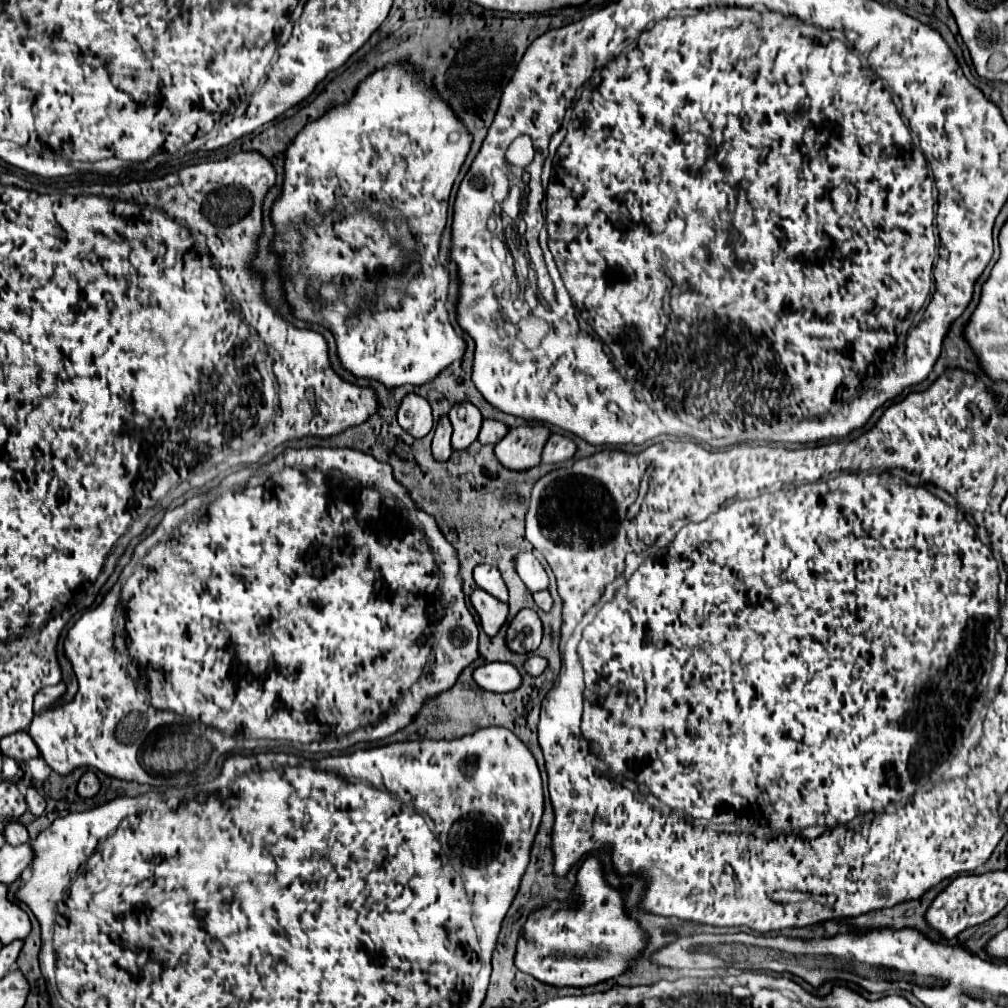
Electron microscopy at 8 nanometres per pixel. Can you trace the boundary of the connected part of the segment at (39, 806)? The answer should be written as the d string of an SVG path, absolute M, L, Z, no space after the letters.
M29 787L29 789L27 789L25 799L27 799L29 811L31 811L35 817L39 817L39 815L45 811L45 797L43 797L35 787Z

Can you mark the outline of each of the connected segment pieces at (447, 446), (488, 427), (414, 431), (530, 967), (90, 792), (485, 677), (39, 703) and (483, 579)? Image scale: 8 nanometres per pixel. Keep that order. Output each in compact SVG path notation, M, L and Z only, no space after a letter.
M447 415L437 421L433 437L433 457L437 461L447 461L451 455L451 421Z
M485 419L477 439L479 439L479 443L483 443L483 445L489 445L489 443L495 445L497 441L501 441L501 439L505 437L505 433L507 433L507 427L505 427L503 423L493 421L493 419Z
M409 393L397 411L397 421L413 437L417 437L417 439L425 437L433 427L431 407L429 407L427 399L423 399L417 393Z
M589 857L589 861L581 865L577 879L581 905L569 909L567 905L551 903L531 915L523 927L525 937L519 939L515 953L515 965L519 971L557 987L585 987L613 979L621 975L629 961L643 949L645 933L635 919L629 919L623 913L621 895L605 883L597 857Z
M85 771L83 777L79 779L79 785L77 785L77 793L81 797L93 797L97 791L99 791L99 779L93 771Z
M485 663L473 671L475 683L493 693L507 693L519 687L521 673L509 663Z
M59 683L59 685L53 685L53 687L43 687L43 689L35 695L35 711L41 711L43 707L53 705L65 691L67 691L65 683Z
M489 565L475 567L473 579L475 579L479 589L483 589L489 595L495 595L495 599L507 603L507 587L505 587L505 583L503 583L503 579L495 567L489 567Z

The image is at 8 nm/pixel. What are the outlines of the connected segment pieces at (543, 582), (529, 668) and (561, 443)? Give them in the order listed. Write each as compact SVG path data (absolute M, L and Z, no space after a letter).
M519 553L515 557L515 571L531 593L547 589L547 585L549 585L547 571L543 569L543 565L537 561L537 557L533 553Z
M531 655L525 661L525 665L523 665L523 669L525 669L527 675L541 675L545 667L547 667L547 661L543 657L535 657L535 655Z
M553 433L543 447L541 463L561 463L561 461L571 459L573 453L575 453L575 443L565 435Z

